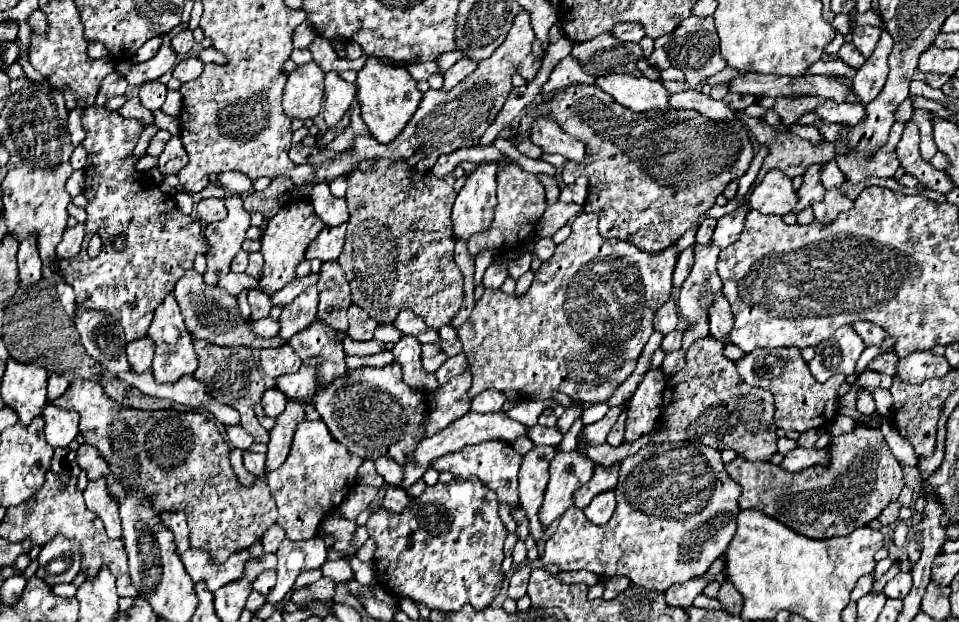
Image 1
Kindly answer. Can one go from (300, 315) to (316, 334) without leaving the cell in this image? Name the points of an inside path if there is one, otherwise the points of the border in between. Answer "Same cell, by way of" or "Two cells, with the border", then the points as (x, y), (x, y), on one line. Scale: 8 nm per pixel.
Two cells, with the border (287, 341), (294, 334), (309, 328), (315, 322), (315, 319), (318, 318)

